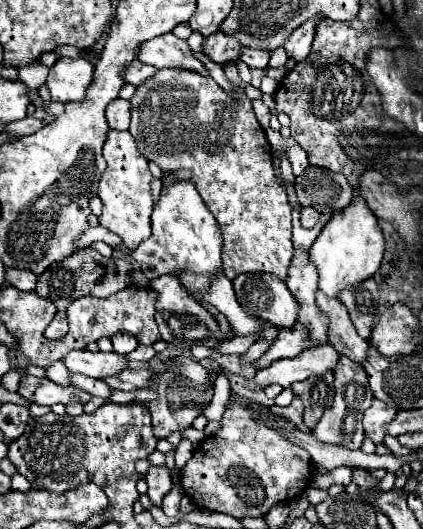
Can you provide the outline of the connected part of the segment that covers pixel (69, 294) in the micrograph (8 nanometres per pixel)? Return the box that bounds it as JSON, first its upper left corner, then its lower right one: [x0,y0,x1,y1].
[37,247,131,339]

